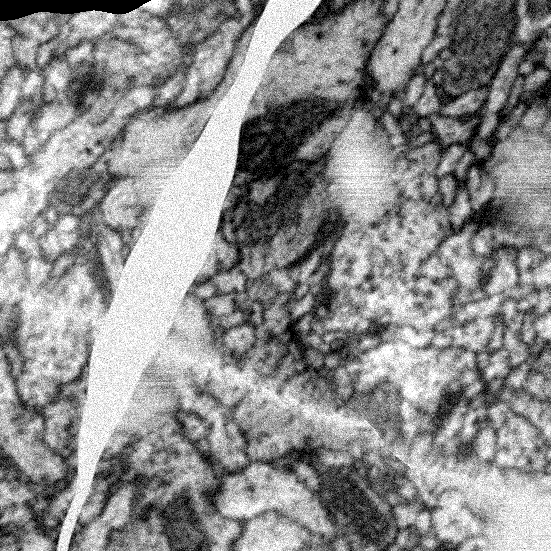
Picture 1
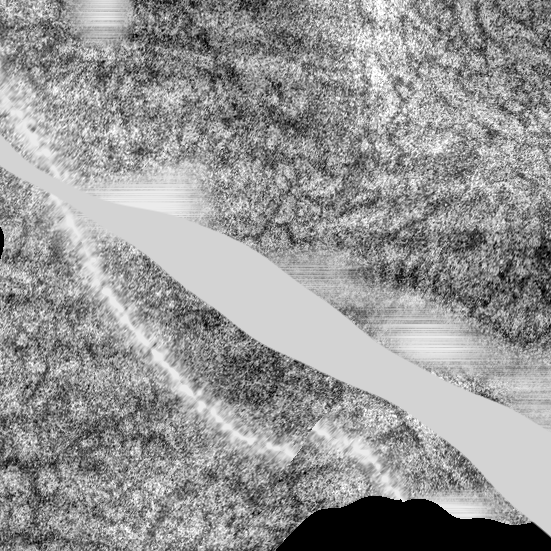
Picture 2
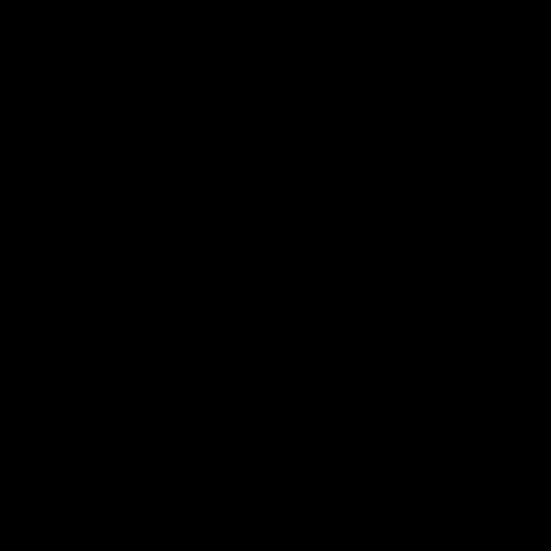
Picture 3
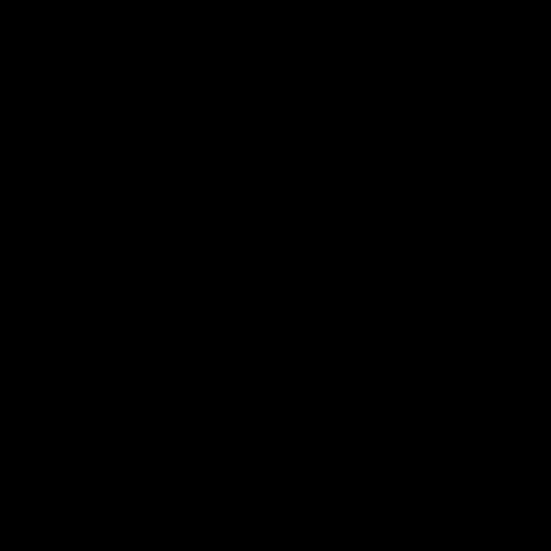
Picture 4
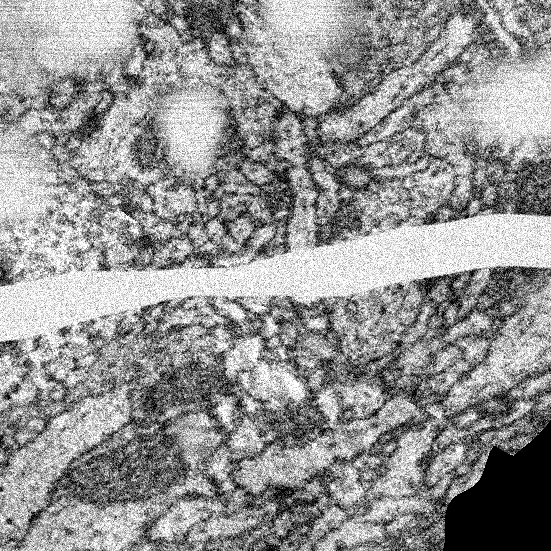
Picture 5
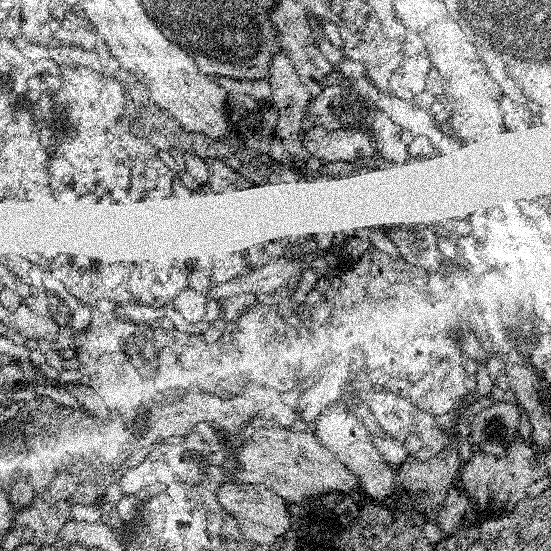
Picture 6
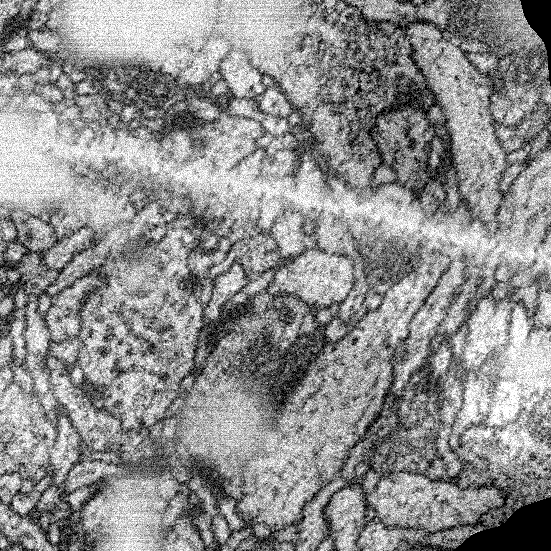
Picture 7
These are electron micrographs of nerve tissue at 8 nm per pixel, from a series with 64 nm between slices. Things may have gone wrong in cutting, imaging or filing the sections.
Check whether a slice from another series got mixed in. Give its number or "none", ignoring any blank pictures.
none

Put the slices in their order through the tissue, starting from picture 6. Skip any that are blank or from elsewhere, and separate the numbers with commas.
6, 2, 5, 1, 7

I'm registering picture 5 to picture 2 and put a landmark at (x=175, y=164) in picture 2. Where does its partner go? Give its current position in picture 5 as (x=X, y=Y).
(x=41, y=257)

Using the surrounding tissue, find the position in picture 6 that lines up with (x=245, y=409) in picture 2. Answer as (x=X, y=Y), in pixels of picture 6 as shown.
(x=217, y=399)

